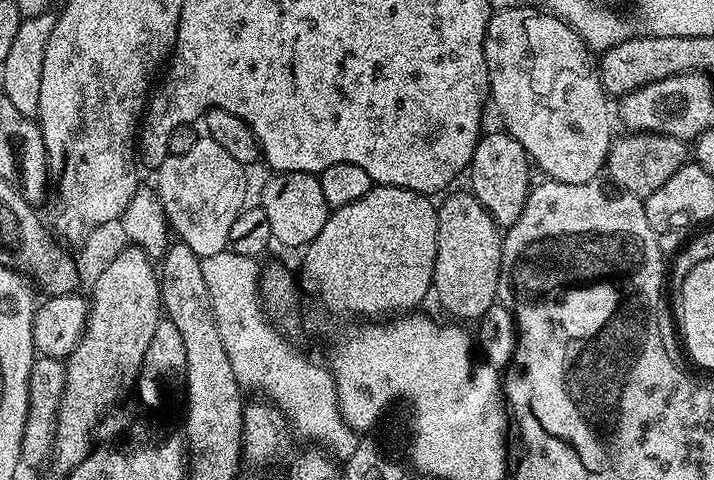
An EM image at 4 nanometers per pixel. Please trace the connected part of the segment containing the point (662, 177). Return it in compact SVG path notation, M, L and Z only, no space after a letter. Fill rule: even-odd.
M632 132L624 135L628 136L621 140L620 137L613 139L606 165L607 179L619 191L641 198L649 196L658 190L658 186L664 185L674 174L678 174L682 165L689 163L690 148L685 141L657 132Z

